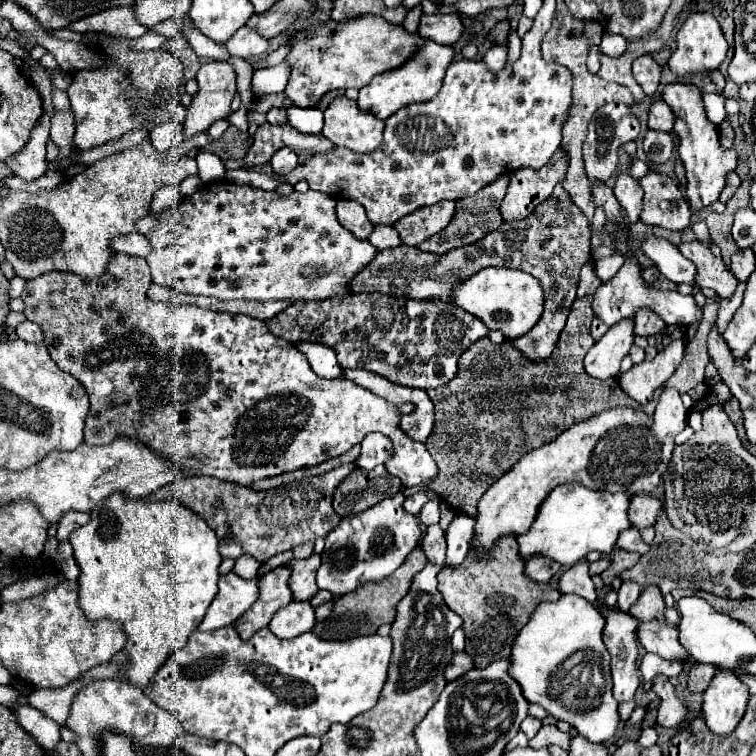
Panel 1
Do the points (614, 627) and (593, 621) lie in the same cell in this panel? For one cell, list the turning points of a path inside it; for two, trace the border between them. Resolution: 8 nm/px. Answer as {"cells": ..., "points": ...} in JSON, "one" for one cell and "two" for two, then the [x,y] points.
{"cells":"two","points":[[594,603],[601,610],[603,617],[605,617],[602,638],[607,651],[611,654],[612,694],[618,702]]}

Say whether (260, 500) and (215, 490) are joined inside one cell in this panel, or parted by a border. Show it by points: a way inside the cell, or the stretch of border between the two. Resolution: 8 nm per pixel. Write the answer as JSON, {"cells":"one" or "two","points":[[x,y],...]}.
{"cells":"one","points":[[253,498]]}

